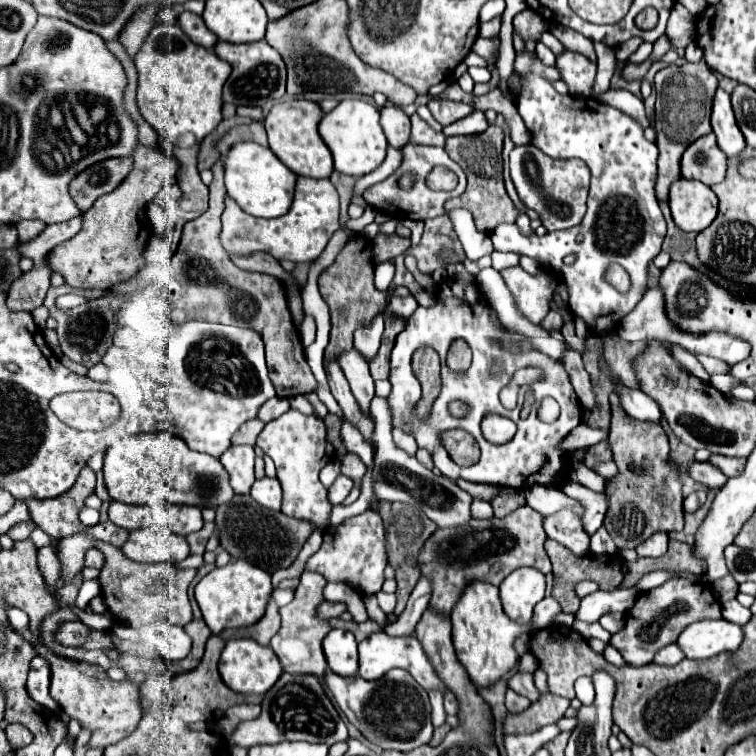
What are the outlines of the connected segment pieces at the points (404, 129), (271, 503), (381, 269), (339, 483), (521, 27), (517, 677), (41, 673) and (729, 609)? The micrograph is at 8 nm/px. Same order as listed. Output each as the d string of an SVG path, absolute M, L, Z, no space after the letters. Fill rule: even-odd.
M387 103L381 109L381 127L391 147L401 149L405 143L409 143L411 121L409 121L409 115L401 107Z
M271 477L257 479L251 487L251 497L267 509L273 509L273 511L281 509L281 485L277 479L271 479Z
M385 261L385 263L379 263L375 267L375 287L379 291L387 291L389 289L389 283L393 279L393 273L395 273L395 265L393 261Z
M339 475L337 481L329 487L329 501L331 503L339 503L339 501L345 501L345 497L351 493L353 489L353 481L345 475Z
M521 11L515 15L513 19L513 27L519 31L519 35L523 39L535 39L539 41L539 35L547 29L545 19L541 19L541 15L537 15L537 11Z
M515 671L515 673L509 677L507 685L509 685L513 691L517 691L519 695L525 695L525 697L531 699L531 701L537 701L537 699L539 699L539 691L537 691L535 685L533 685L533 673Z
M35 657L31 661L31 669L29 669L29 679L27 679L27 691L29 691L29 697L33 701L37 701L39 705L51 709L51 711L57 711L57 703L51 699L49 695L49 665L43 663L41 657Z
M737 599L723 603L723 617L725 617L727 621L733 621L733 623L739 623L739 625L745 625L745 623L751 619L751 615L753 615L753 613L751 613L747 607L739 605Z

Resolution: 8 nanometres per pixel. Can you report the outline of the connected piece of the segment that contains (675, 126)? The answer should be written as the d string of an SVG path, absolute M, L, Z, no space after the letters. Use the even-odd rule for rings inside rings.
M683 63L683 65L667 65L655 75L655 129L657 129L657 147L659 147L659 175L655 183L655 195L659 203L665 203L669 197L669 187L673 181L681 177L681 155L683 151L699 137L711 133L711 107L713 95L717 91L717 77L705 65L699 63Z

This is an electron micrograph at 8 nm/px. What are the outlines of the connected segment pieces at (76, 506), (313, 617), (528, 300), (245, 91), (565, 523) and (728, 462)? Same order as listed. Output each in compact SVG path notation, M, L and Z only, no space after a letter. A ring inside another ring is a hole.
M83 467L75 487L67 491L67 495L61 495L61 499L29 501L29 515L33 515L37 527L41 527L53 539L63 539L69 537L71 533L87 531L87 527L81 527L79 511L85 507L85 499L93 491L95 491L95 473L89 467Z
M305 571L301 575L301 583L295 591L295 599L289 605L279 609L281 629L271 639L271 649L277 653L283 669L289 673L309 673L309 675L319 675L319 677L323 677L327 673L327 661L325 661L321 643L333 627L329 623L329 619L317 617L317 609L325 601L325 597L323 597L325 585L327 585L327 581L321 575Z
M519 265L503 269L501 275L503 275L507 287L511 289L511 293L515 295L521 313L525 313L525 317L535 323L539 319L543 319L543 315L549 309L547 297L553 297L557 279L549 273L531 275L525 269L521 269ZM539 297L545 297L545 299L539 299Z
M265 39L255 41L255 43L243 43L243 45L219 41L213 51L217 57L221 57L223 61L227 61L233 67L233 73L229 75L229 79L223 87L225 103L263 107L267 101L275 101L285 95L285 81L287 81L285 61L281 59L277 49L269 47L269 43L265 43Z
M557 511L555 515L545 517L543 525L549 539L559 541L577 557L583 557L589 551L589 535L585 533L579 517L575 517L571 511Z
M711 455L709 463L719 467L727 477L739 475L743 471L743 467L745 467L745 459L741 459L741 457L725 457L725 455Z

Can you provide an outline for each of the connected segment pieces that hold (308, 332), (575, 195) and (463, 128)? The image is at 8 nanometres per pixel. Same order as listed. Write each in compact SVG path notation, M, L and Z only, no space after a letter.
M306 315L303 323L298 329L301 343L304 348L308 347L315 341L316 337L316 324L312 316Z
M533 145L515 147L511 151L511 179L519 199L537 211L547 231L569 229L579 225L585 215L585 201L589 191L589 167L581 159L553 159Z
M473 111L469 113L465 119L459 119L457 123L451 123L447 127L443 127L443 133L449 137L449 135L477 135L481 131L485 131L489 125L487 125L487 119L481 111Z

